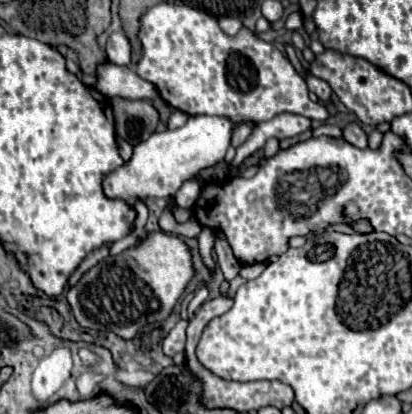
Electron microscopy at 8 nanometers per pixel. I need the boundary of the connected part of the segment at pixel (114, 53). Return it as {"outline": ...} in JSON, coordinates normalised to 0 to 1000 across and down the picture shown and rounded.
{"outline":[[[274,77],[265,87],[255,126],[260,126],[260,145],[274,155],[289,155],[289,159],[308,159],[318,145],[318,111],[299,77]]]}

